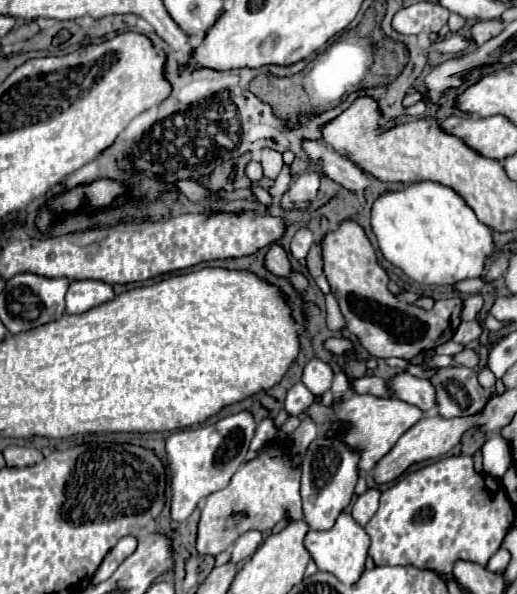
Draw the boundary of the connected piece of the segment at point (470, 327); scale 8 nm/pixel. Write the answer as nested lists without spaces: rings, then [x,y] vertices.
[[[478,319],[466,321],[466,323],[460,323],[460,327],[458,327],[458,331],[454,333],[452,341],[454,341],[454,343],[460,343],[460,345],[470,345],[470,341],[480,339],[482,331],[484,331],[484,327],[482,327],[482,323],[480,323]]]

